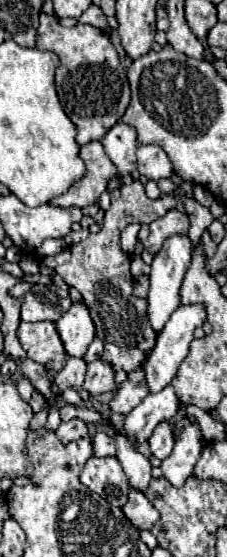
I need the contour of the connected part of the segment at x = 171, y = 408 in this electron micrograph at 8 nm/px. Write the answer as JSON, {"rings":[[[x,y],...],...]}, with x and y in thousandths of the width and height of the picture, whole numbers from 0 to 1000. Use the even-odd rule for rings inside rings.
{"rings":[[[736,691],[718,702],[683,706],[683,709],[648,709],[630,716],[621,727],[604,727],[577,745],[551,749],[542,759],[542,774],[524,777],[559,777],[559,785],[577,785],[577,792],[595,795],[630,795],[665,785],[674,770],[709,759],[753,752],[780,738],[789,738],[797,724],[762,702],[753,691]]]}

